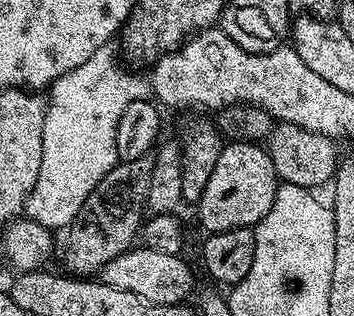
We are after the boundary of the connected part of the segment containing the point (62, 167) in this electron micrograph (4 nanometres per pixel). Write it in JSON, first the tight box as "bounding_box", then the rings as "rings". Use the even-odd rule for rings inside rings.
{"bounding_box":[24,45,152,229],"rings":[[[107,45],[96,49],[84,65],[76,65],[68,73],[64,73],[58,80],[50,84],[48,94],[50,103],[45,104],[46,116],[42,130],[42,160],[40,161],[40,177],[36,177],[36,185],[28,197],[24,208],[25,214],[40,225],[51,229],[69,228],[71,221],[80,213],[88,193],[100,185],[100,181],[120,162],[116,149],[116,129],[124,109],[132,105],[137,99],[149,100],[152,95],[149,78],[133,75],[125,71],[114,58],[119,58],[117,46]]]}

